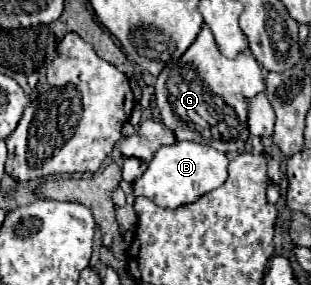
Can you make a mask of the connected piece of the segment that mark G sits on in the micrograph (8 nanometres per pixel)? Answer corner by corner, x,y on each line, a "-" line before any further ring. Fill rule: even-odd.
204,24
196,42
182,54
182,58
160,72
154,88
160,120
176,140
208,144
224,154
238,154
250,140
248,104
250,98
264,92
264,76
250,50
234,60
226,58
210,28
-
198,122
204,122
204,128
200,128

